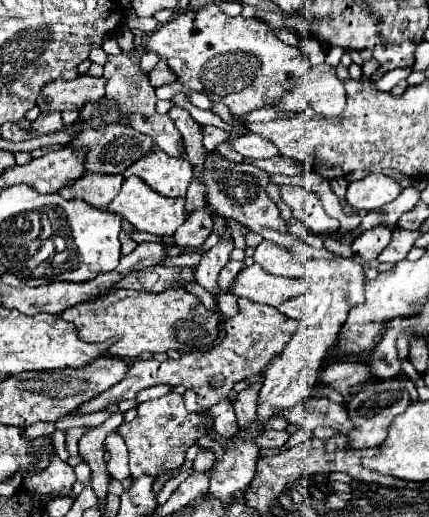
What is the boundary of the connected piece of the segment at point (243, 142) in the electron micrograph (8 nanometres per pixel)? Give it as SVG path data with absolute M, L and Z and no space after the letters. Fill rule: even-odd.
M246 134L246 136L240 136L240 138L232 138L230 140L230 146L242 154L244 158L272 158L272 156L278 156L278 148L262 138L262 136L256 136L256 134Z

